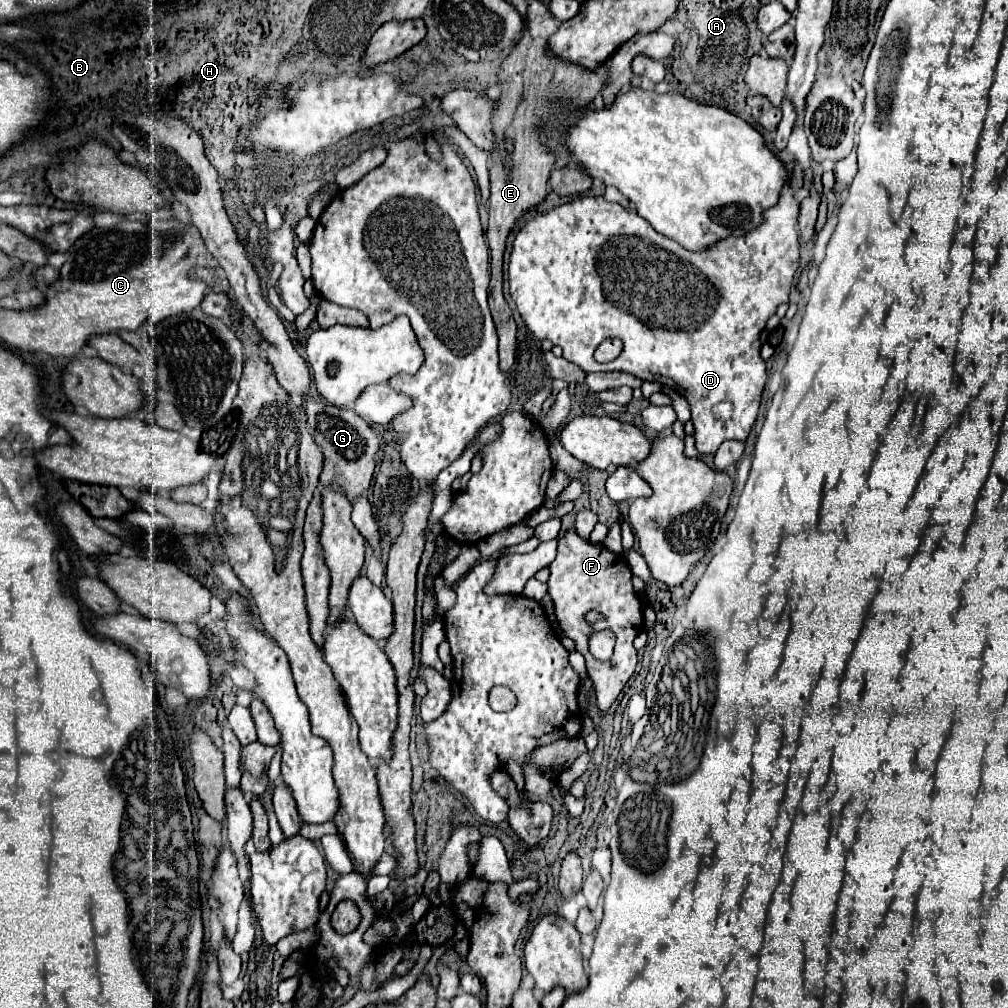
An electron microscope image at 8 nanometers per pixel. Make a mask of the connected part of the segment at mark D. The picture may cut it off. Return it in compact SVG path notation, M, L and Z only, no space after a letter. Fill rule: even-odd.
M796 160L794 162L794 172L790 176L788 188L780 194L780 202L766 210L762 214L762 222L758 228L750 230L744 236L730 236L726 240L720 240L712 244L708 250L702 252L692 252L682 248L678 242L660 236L642 216L638 216L636 210L624 210L616 202L606 202L602 196L586 196L578 198L566 204L560 204L548 212L538 214L536 218L528 220L516 234L512 242L512 254L510 254L510 264L508 264L508 282L510 282L510 296L526 324L526 328L540 340L550 340L554 346L564 348L564 358L576 366L580 366L584 372L628 372L636 378L648 380L648 382L658 382L662 386L674 388L678 394L682 394L692 410L692 422L694 422L694 438L696 438L696 450L700 454L714 454L718 446L724 440L746 440L756 414L760 406L760 396L764 390L767 380L766 362L760 358L760 332L766 326L766 320L776 312L776 306L782 302L788 302L794 274L800 266L800 240L796 236L796 218L798 218L798 208L800 202L796 200L796 192L802 188L802 164ZM606 338L620 338L624 348L622 354L608 362L608 364L598 364L594 360L594 350L600 346L602 340Z

